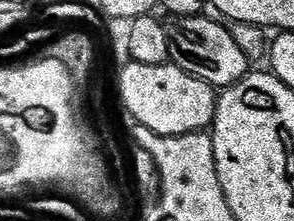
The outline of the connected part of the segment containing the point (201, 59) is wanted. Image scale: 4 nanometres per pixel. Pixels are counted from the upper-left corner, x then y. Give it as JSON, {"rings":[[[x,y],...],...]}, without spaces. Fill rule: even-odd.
{"rings":[[[177,16],[166,21],[169,34],[170,63],[181,70],[201,78],[201,82],[210,84],[216,90],[231,88],[241,78],[245,78],[249,71],[247,56],[233,42],[229,30],[223,24],[213,22],[206,16]]]}

